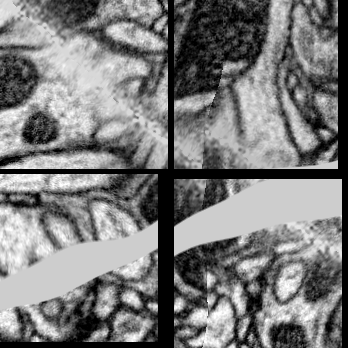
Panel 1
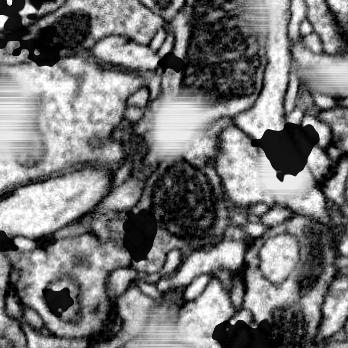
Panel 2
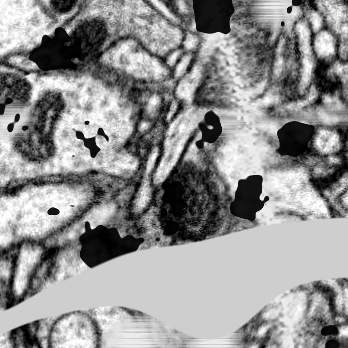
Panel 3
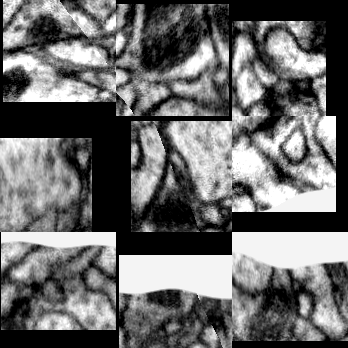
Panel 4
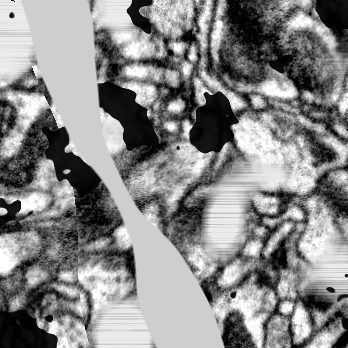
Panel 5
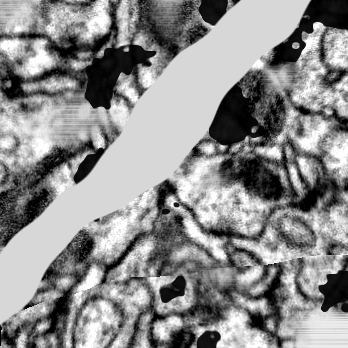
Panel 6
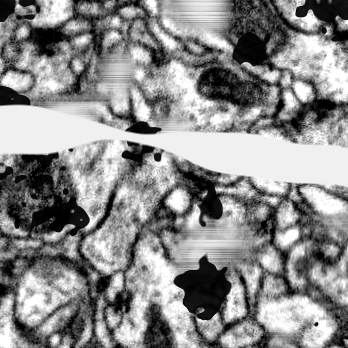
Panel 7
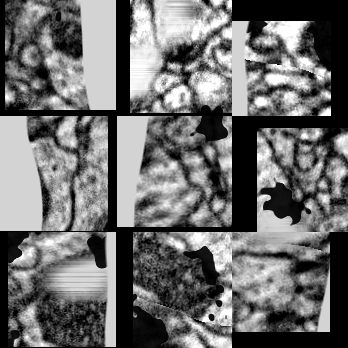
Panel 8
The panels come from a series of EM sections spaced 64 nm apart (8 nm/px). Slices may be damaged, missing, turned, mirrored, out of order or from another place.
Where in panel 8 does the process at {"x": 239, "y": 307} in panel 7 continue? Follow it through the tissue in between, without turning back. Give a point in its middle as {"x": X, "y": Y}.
{"x": 337, "y": 171}

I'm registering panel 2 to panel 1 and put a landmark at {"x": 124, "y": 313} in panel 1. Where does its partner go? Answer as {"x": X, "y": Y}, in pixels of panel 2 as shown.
{"x": 133, "y": 298}

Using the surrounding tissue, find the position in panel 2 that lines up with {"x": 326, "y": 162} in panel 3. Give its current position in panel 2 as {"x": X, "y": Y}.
{"x": 319, "y": 153}

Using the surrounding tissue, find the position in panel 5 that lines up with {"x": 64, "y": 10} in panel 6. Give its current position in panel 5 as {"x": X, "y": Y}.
{"x": 159, "y": 3}

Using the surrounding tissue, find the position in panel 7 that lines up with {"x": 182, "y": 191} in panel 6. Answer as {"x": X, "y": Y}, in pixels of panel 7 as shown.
{"x": 164, "y": 111}

